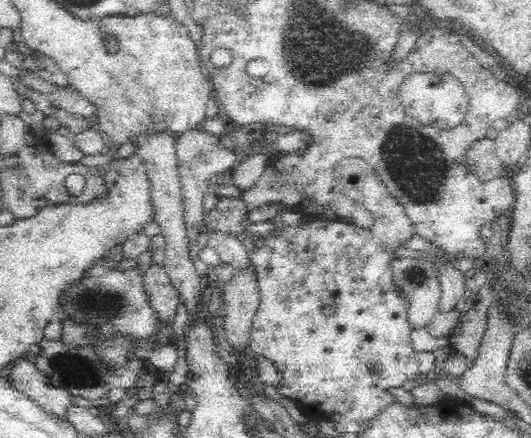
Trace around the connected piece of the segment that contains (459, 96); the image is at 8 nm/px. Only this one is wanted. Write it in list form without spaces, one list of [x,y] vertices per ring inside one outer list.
[[[425,71],[409,74],[401,81],[398,88],[399,97],[411,121],[442,130],[453,129],[462,122],[467,109],[467,95],[456,77],[435,71]]]

